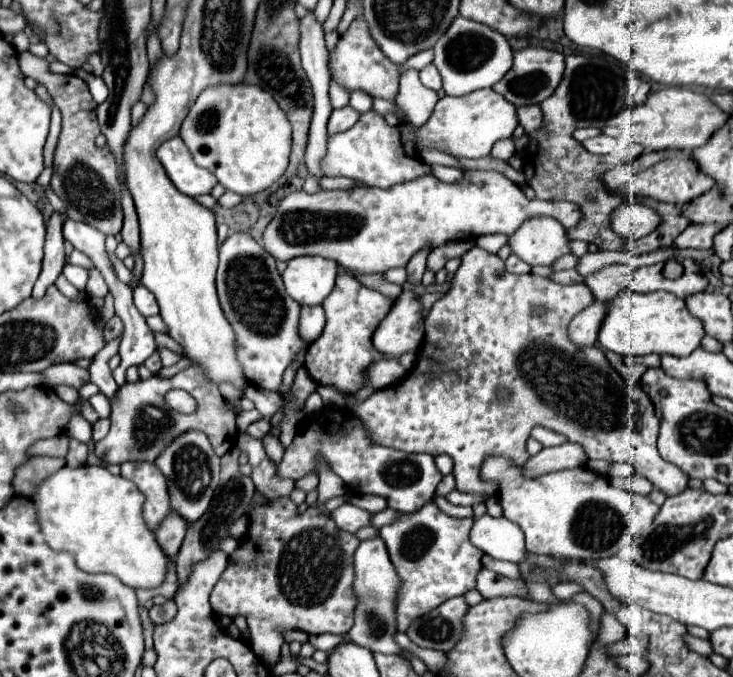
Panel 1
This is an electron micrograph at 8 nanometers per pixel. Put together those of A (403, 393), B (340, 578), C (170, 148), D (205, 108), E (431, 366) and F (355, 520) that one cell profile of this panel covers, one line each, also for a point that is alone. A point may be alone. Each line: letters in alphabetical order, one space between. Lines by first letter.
A E
B
C
D
F

